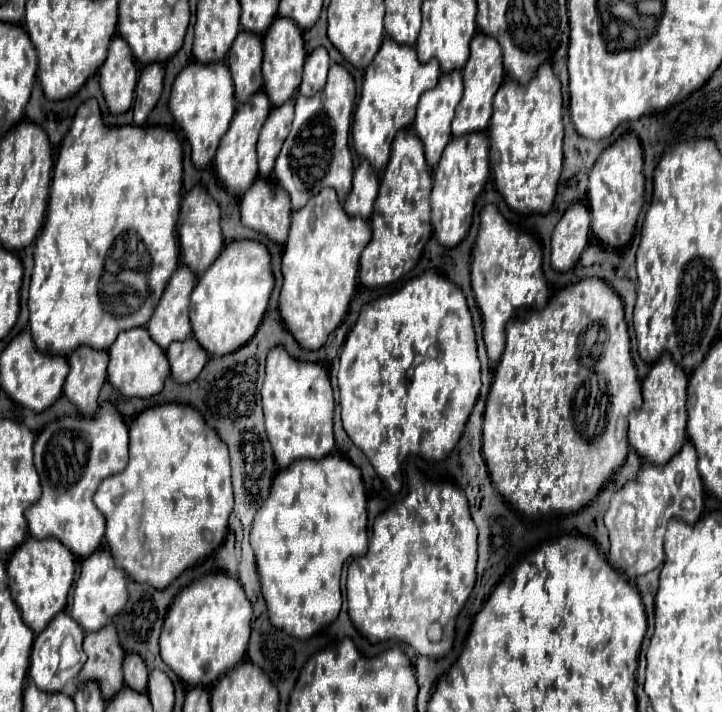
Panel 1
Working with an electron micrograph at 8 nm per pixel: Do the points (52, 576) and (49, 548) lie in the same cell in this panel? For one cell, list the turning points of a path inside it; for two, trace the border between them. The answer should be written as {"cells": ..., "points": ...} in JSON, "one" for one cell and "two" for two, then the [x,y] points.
{"cells":"one","points":[[57,553]]}

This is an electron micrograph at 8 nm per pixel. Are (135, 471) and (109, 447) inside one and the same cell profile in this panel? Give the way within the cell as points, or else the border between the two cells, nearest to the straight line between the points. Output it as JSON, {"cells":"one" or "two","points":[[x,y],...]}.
{"cells":"two","points":[[105,545],[106,520],[104,520],[104,515],[96,508],[94,496],[99,485],[107,477],[121,473],[128,465],[129,423]]}

